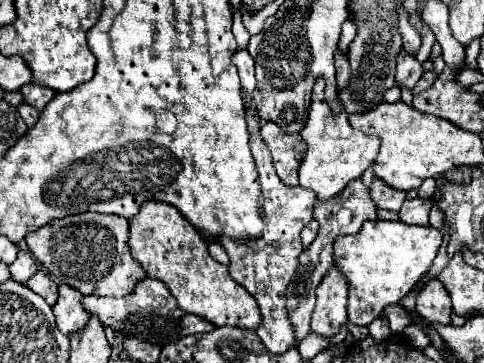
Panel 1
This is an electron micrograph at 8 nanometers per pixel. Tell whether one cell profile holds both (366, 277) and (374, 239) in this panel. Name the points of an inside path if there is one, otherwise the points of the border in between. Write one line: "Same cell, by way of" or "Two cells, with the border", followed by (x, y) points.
Same cell, by way of (364, 259)

